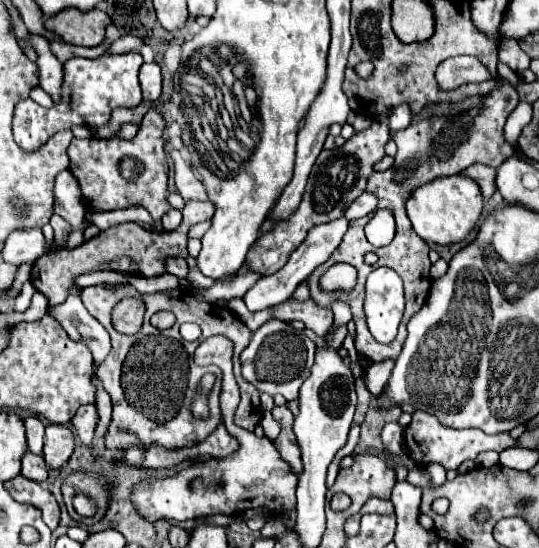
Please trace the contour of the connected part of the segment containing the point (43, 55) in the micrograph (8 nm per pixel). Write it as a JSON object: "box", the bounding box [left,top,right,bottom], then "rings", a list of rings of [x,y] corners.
{"box":[20,35,64,103],"rings":[[[30,35],[26,41],[20,41],[22,47],[30,45],[36,49],[38,53],[38,69],[40,69],[40,87],[48,93],[53,102],[57,103],[61,96],[62,77],[64,77],[64,71],[62,71],[62,63],[52,55],[50,51],[50,43],[46,43],[40,35]]]}

